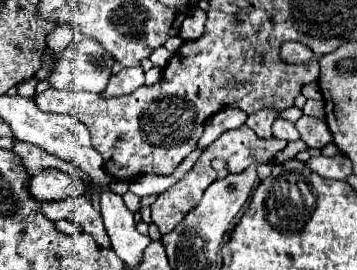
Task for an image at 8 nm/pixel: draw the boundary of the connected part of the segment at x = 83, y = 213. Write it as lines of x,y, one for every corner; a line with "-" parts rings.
70,197
62,203
42,203
42,213
52,221
74,221
84,233
94,237
98,247
110,247
110,239
106,239
106,229
102,227
100,211
96,211
86,197

